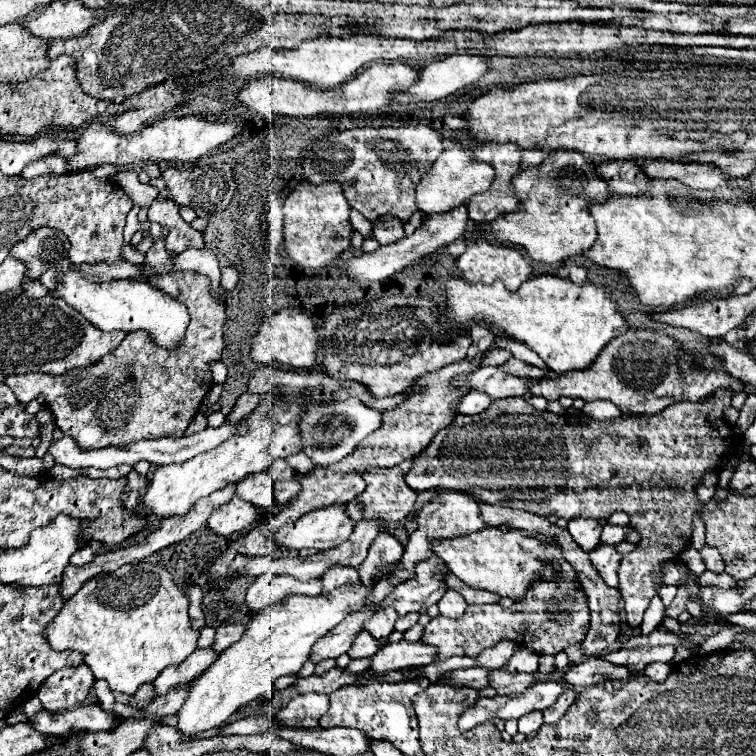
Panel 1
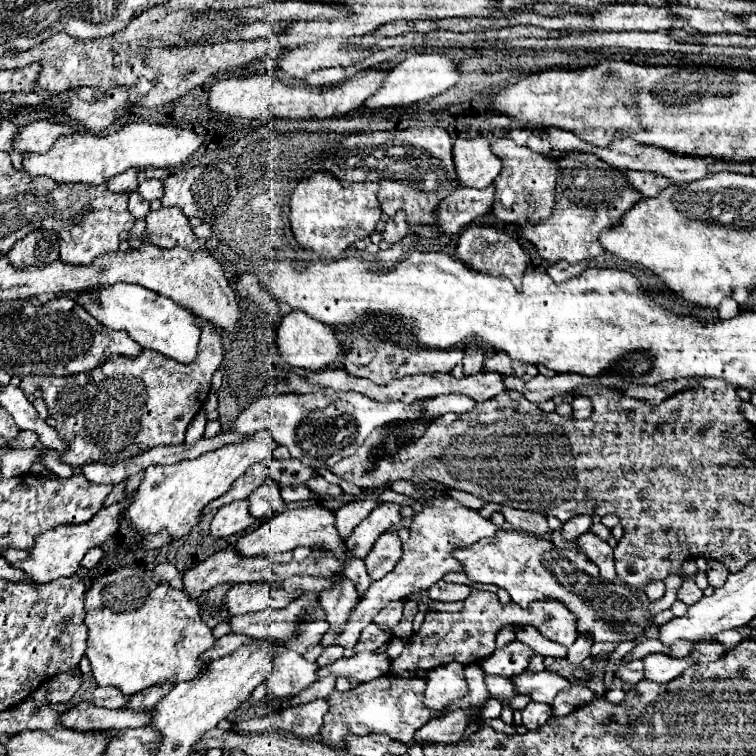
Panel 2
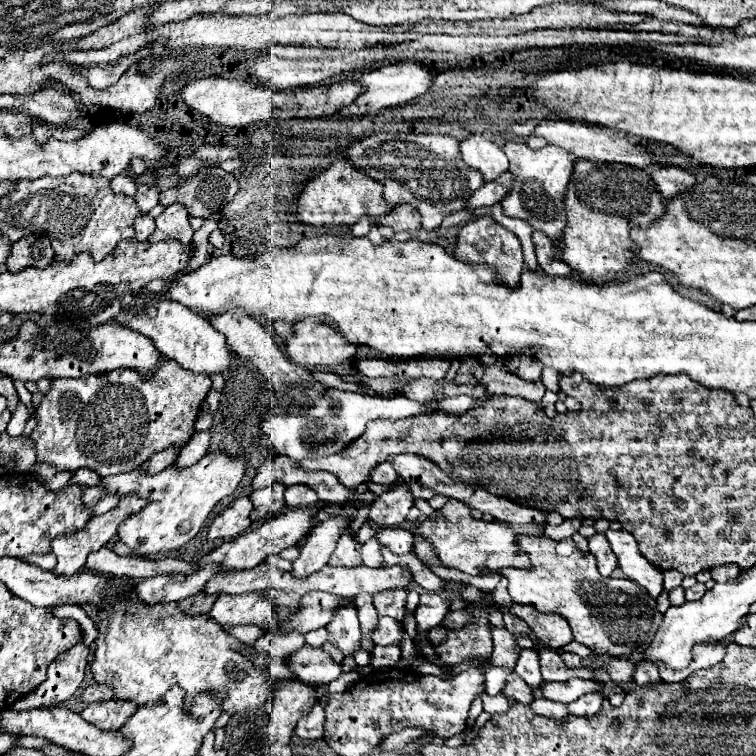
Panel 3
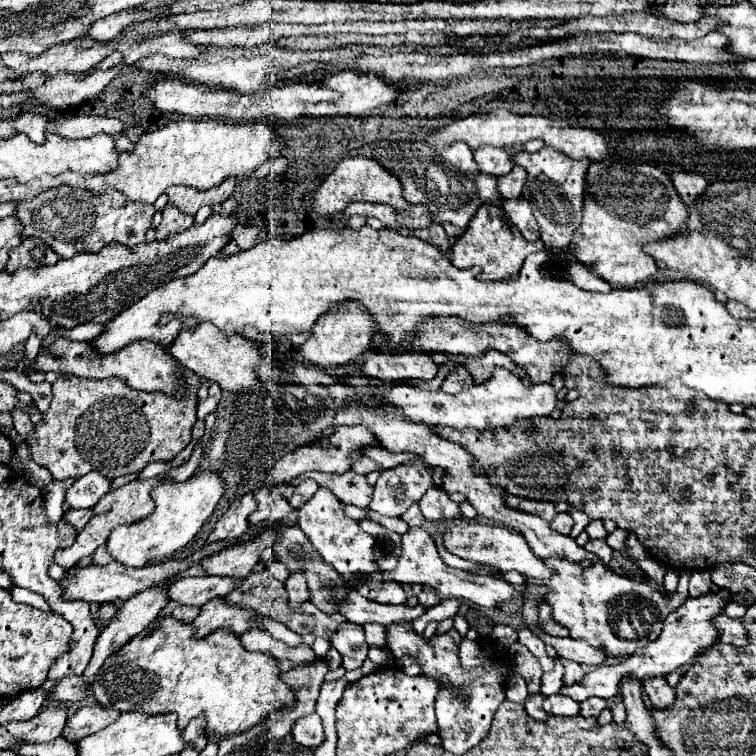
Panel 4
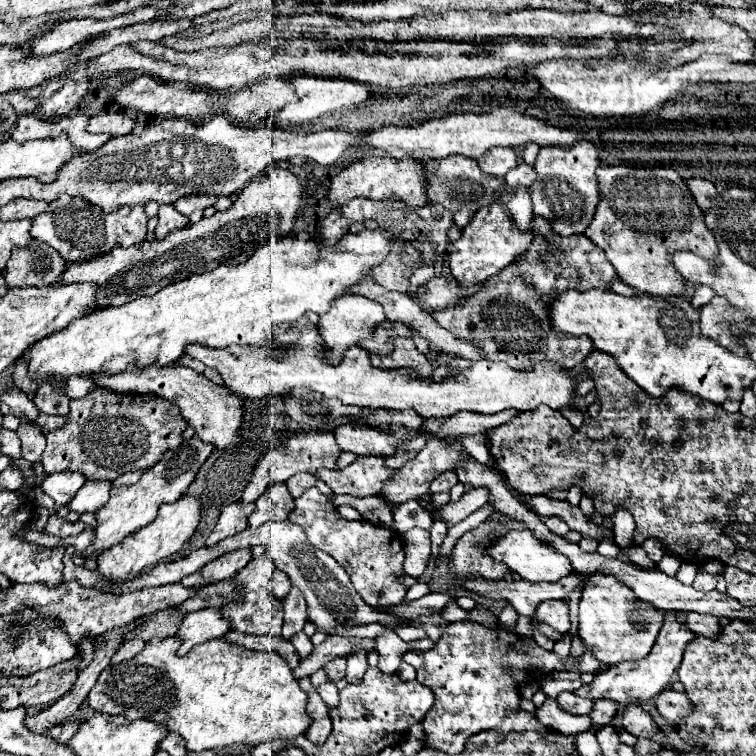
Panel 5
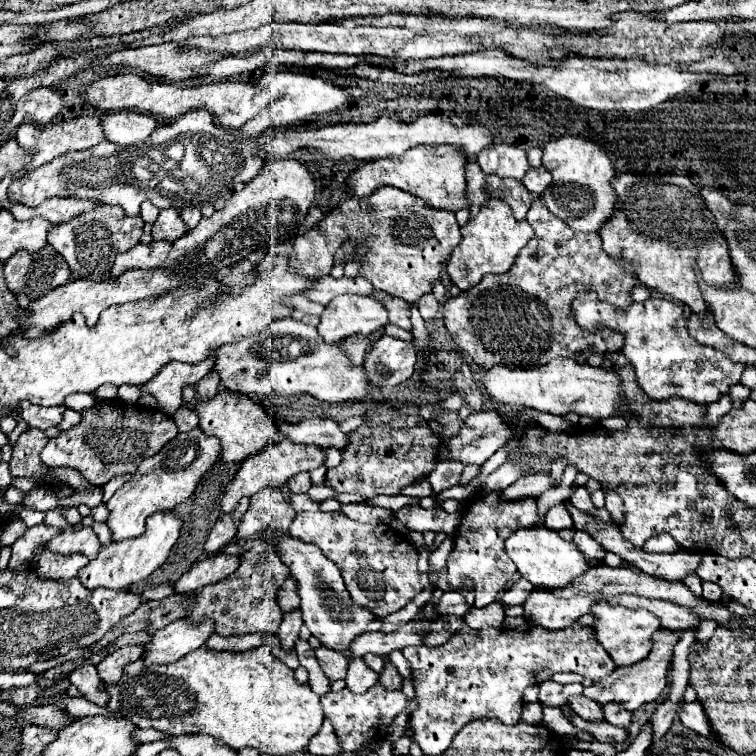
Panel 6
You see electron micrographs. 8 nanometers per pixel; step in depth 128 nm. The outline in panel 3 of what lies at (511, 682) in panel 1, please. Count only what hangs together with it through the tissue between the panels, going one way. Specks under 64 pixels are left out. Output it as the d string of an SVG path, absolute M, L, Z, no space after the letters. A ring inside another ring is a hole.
M572 678L568 682L544 682L542 680L542 684L540 684L544 698L564 702L564 704L578 700L582 694L596 692L598 688L600 688L600 684L596 680L580 680L580 678Z

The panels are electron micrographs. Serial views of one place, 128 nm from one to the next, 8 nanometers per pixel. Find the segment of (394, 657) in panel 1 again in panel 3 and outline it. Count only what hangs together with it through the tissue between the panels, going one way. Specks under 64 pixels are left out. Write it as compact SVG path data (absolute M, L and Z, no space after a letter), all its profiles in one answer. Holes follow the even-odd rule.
M304 646L290 658L290 668L304 684L328 684L342 676L342 664L334 662L322 648Z

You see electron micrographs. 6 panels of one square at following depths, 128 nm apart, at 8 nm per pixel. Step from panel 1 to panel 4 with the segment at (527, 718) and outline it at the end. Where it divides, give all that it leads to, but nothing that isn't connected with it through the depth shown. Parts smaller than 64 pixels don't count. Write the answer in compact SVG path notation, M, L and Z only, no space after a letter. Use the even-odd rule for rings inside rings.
M552 694L552 696L544 698L542 710L552 714L552 716L576 716L578 714L578 702L574 702L568 696Z

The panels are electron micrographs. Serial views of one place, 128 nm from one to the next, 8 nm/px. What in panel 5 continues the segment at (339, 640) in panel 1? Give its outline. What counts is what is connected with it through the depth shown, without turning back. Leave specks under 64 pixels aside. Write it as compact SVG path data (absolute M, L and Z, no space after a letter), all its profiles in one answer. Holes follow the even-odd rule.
M510 530L508 534L492 542L488 552L496 562L506 564L512 572L520 574L524 580L530 580L530 582L556 582L572 572L570 562L562 554L554 552L546 542L540 542L538 538L534 538L530 530Z

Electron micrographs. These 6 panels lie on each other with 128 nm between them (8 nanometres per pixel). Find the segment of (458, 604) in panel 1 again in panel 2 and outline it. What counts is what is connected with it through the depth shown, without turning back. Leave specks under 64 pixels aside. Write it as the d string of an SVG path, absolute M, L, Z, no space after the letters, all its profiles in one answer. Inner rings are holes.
M438 580L430 590L428 596L430 600L438 600L438 602L460 602L464 601L472 591L467 585L448 584L444 580Z

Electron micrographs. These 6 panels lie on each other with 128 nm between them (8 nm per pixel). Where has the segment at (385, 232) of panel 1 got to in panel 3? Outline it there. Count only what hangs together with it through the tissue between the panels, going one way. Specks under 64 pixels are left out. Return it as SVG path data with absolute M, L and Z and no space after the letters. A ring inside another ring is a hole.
M400 204L392 208L386 216L378 216L374 220L380 226L390 226L394 232L412 232L420 228L420 214L410 204Z

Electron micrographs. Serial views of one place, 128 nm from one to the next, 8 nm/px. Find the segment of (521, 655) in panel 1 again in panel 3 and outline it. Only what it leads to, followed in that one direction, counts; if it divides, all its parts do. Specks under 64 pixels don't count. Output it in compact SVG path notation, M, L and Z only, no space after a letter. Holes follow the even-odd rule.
M492 626L492 638L494 638L494 652L488 658L492 662L492 666L514 670L518 656L520 656L520 650L522 650L518 646L514 634L510 634L506 628L494 628Z

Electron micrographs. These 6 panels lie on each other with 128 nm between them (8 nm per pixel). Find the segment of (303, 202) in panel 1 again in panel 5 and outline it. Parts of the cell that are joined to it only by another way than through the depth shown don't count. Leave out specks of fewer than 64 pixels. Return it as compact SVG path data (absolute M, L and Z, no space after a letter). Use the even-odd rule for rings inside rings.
M368 156L352 162L342 172L338 172L328 188L328 200L334 206L344 206L352 198L370 198L370 200L402 200L412 208L428 204L424 194L426 170L418 160L388 158L388 156Z

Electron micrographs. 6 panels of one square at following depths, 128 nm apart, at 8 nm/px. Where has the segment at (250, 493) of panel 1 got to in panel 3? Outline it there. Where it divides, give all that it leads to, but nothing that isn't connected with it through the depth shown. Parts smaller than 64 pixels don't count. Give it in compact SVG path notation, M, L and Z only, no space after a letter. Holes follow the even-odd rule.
M274 482L266 488L260 488L260 490L254 490L250 494L250 500L254 504L254 510L252 510L252 520L266 520L266 518L272 518L272 516L278 516L284 512L284 484L280 482Z

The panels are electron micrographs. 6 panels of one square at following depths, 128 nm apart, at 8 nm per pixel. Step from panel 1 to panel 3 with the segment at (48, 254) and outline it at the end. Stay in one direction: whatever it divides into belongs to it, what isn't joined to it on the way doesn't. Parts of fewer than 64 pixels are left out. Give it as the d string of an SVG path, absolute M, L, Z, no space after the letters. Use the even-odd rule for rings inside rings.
M24 236L12 244L10 256L6 260L10 272L20 272L20 268L46 268L54 262L54 250L50 242L42 236Z

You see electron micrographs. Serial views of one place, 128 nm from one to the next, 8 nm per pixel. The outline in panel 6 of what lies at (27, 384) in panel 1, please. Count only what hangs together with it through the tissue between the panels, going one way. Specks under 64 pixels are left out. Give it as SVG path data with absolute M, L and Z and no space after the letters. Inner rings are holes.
M118 398L100 400L92 408L82 410L80 424L50 438L42 450L42 462L48 468L72 466L94 486L104 486L114 476L134 474L142 460L160 452L170 440L174 440L178 428L170 414L158 408L140 404L128 404Z

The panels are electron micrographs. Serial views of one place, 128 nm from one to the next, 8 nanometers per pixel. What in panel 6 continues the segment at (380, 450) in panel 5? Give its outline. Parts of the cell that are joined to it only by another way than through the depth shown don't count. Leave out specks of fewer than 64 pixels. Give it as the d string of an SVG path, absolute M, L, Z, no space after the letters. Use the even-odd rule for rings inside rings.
M306 418L298 424L288 424L280 420L276 424L284 436L292 438L294 442L308 442L322 448L338 448L344 450L348 446L348 434L338 428L336 420L330 418Z

